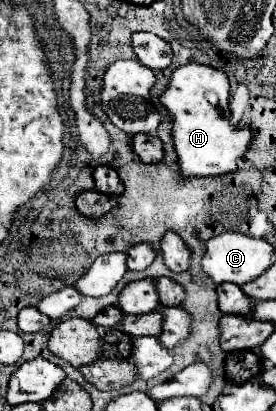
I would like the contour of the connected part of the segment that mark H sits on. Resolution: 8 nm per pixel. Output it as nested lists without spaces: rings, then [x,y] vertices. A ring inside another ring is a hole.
[[[187,63],[171,73],[167,89],[159,95],[159,103],[171,121],[171,139],[181,177],[209,177],[237,171],[237,159],[249,149],[251,131],[247,127],[233,127],[229,119],[221,117],[221,107],[229,105],[227,97],[229,81],[221,69]]]

